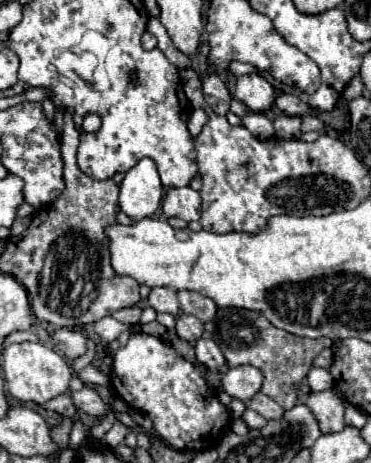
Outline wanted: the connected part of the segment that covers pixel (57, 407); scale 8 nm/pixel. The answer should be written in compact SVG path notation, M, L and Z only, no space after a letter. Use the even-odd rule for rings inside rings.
M68 393L58 395L58 397L50 399L50 401L46 401L42 407L44 407L44 409L50 409L50 411L56 411L56 413L60 413L60 415L64 415L64 417L70 417L72 420L76 415L76 407L74 403L72 403L72 399L70 399Z

